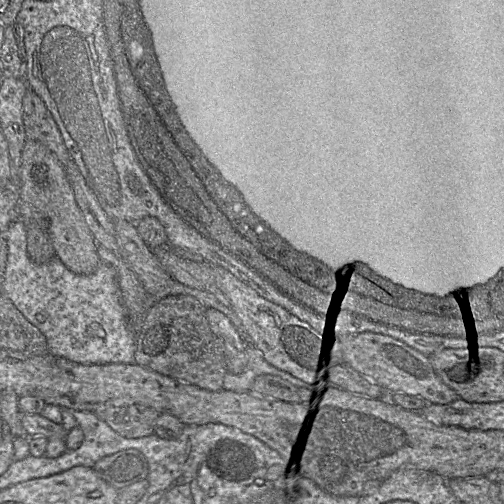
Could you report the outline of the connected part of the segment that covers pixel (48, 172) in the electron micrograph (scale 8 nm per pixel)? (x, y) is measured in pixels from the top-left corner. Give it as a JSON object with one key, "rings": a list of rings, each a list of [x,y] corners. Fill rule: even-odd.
{"rings":[[[26,140],[22,152],[17,190],[19,203],[16,220],[21,220],[25,224],[33,219],[46,219],[48,221],[48,235],[55,256],[75,274],[90,275],[94,273],[100,263],[97,252],[98,243],[76,203],[65,168],[43,144]]]}

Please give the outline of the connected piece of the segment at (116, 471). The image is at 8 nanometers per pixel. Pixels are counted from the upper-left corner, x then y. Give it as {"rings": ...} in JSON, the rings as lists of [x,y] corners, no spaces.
{"rings":[[[137,449],[121,450],[97,461],[93,470],[116,490],[148,479],[149,466],[145,456]]]}

